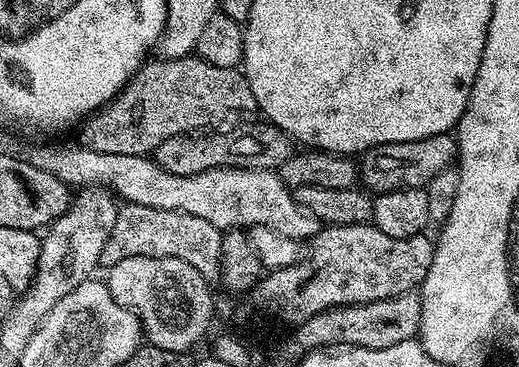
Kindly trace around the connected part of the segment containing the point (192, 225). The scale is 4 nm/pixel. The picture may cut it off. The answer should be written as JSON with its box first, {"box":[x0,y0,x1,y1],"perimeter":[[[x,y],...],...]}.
{"box":[100,203,222,283],"perimeter":[[[124,203],[117,208],[114,231],[110,231],[110,239],[106,239],[106,247],[102,247],[100,265],[111,267],[114,263],[122,263],[122,259],[131,257],[182,259],[182,263],[190,263],[190,267],[197,269],[208,282],[216,283],[220,281],[222,233],[214,227],[214,223],[206,223],[206,219],[198,219],[198,215],[186,215],[182,211],[162,211],[158,207],[142,207]]]}

